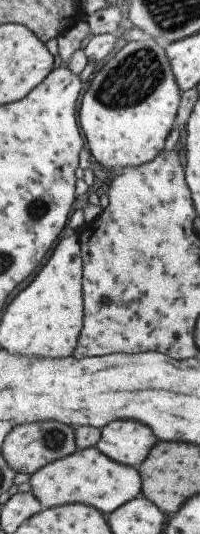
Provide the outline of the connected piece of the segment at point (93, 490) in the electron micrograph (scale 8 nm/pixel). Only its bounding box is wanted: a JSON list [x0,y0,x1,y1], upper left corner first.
[29,447,141,516]

